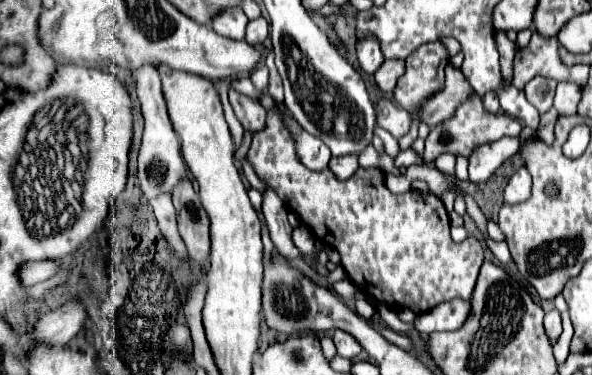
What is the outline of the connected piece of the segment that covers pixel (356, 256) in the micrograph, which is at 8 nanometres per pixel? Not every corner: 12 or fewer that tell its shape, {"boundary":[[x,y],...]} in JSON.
{"boundary":[[279,110],[247,154],[371,300],[469,300],[477,238],[385,172],[309,170]]}

